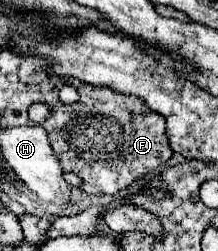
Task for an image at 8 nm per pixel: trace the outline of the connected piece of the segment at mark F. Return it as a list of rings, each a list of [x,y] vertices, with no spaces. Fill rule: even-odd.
[[[73,80],[79,88],[79,102],[73,104],[73,112],[61,112],[53,120],[45,122],[51,148],[61,160],[65,172],[77,172],[85,184],[87,194],[117,194],[131,182],[165,166],[173,150],[167,140],[165,118],[145,108],[135,96],[113,92],[109,86],[91,86]]]

